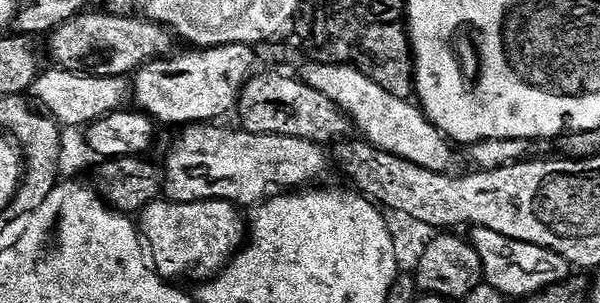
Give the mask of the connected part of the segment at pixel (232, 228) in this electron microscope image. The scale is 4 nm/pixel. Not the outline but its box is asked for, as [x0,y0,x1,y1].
[137,197,249,285]

